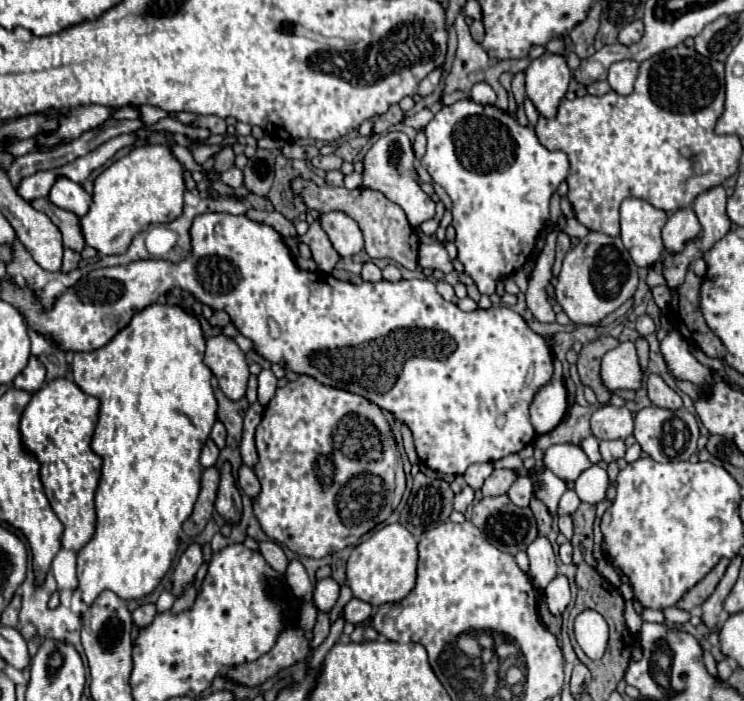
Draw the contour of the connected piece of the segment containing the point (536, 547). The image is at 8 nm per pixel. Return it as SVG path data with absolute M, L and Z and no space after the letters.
M536 538L528 550L526 550L528 558L530 558L530 580L538 590L544 590L550 580L554 580L558 576L558 566L556 566L556 558L552 552L552 546L548 542L548 538Z

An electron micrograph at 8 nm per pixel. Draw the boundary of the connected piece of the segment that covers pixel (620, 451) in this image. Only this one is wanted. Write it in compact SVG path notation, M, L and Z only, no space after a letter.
M606 440L606 442L600 442L600 454L602 454L602 460L606 464L612 462L612 460L624 458L626 444L624 444L624 440Z

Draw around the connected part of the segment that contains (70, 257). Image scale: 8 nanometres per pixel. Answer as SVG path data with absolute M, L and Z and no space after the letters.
M66 248L66 250L64 250L64 264L62 264L64 274L72 272L72 270L78 266L78 262L80 262L80 260L82 260L82 254L80 254L80 252L74 252L74 250Z

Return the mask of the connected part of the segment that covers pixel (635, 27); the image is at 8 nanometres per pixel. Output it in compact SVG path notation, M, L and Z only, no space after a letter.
M636 20L636 22L632 22L632 24L628 24L620 30L618 42L624 44L624 46L630 46L630 44L634 44L642 38L642 32L644 32L644 24L640 20Z

